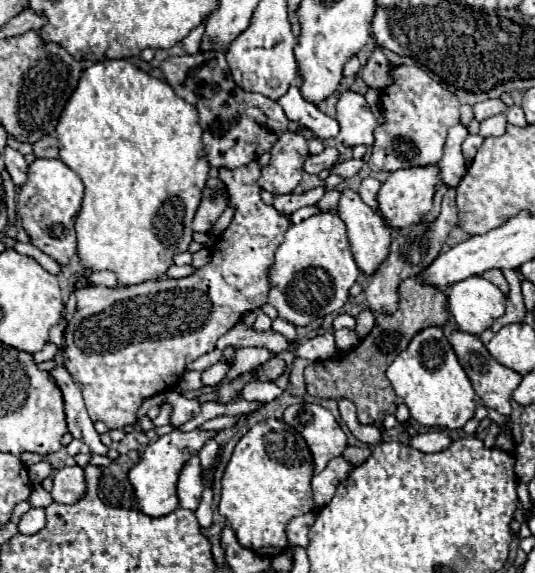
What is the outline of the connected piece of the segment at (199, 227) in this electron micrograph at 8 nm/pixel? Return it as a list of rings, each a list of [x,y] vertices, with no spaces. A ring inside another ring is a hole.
[[[212,172],[212,176],[206,182],[206,188],[202,192],[202,202],[198,206],[198,212],[194,216],[192,228],[196,232],[208,232],[212,224],[220,218],[220,214],[228,208],[228,194],[226,186],[220,182],[220,178]]]

